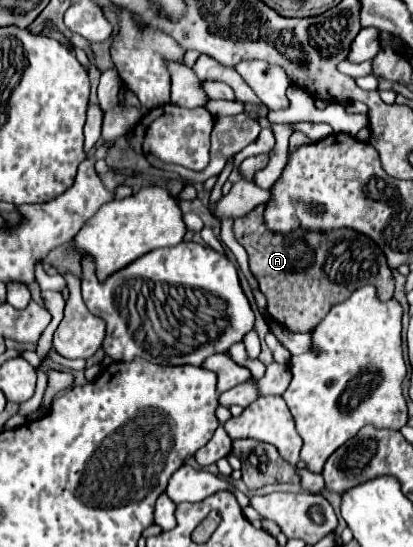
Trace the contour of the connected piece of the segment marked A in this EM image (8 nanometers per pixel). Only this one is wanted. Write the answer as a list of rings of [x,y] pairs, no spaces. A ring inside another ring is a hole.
[[[258,205],[248,215],[238,217],[234,221],[234,235],[236,235],[236,241],[246,249],[250,271],[256,277],[260,291],[268,299],[268,315],[294,333],[310,333],[326,317],[332,305],[348,299],[360,285],[372,283],[378,289],[380,299],[384,301],[392,299],[394,277],[382,249],[370,237],[354,229],[332,229],[324,233],[324,231],[312,231],[312,229],[306,231],[306,227],[298,227],[288,235],[280,235],[266,227],[264,205]]]

